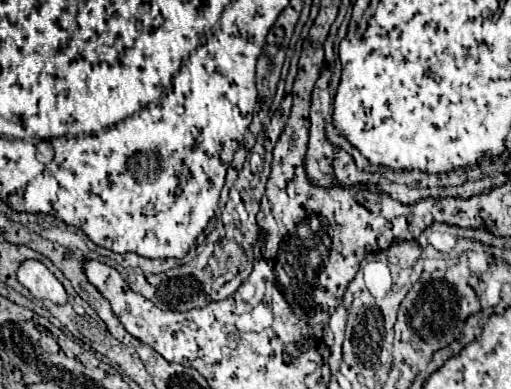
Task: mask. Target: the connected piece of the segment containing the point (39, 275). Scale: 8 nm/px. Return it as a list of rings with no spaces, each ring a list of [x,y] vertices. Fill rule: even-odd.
[[[24,260],[18,268],[18,282],[38,300],[50,300],[54,304],[66,302],[66,290],[56,276],[38,260]]]

